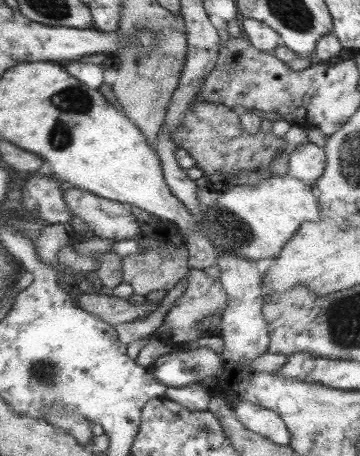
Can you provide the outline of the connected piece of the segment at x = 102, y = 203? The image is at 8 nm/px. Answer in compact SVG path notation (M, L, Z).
M72 187L64 191L64 200L98 237L118 242L136 239L141 234L142 224L123 203Z

